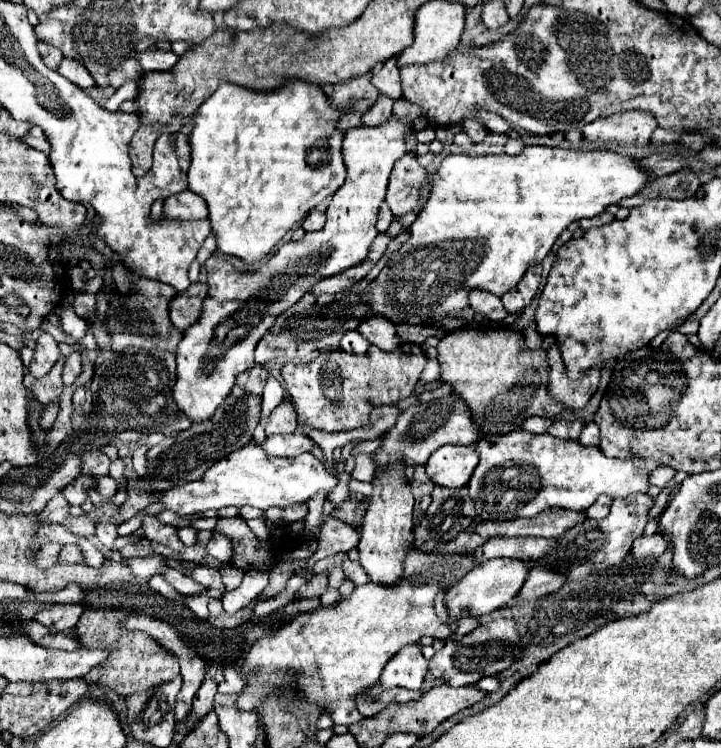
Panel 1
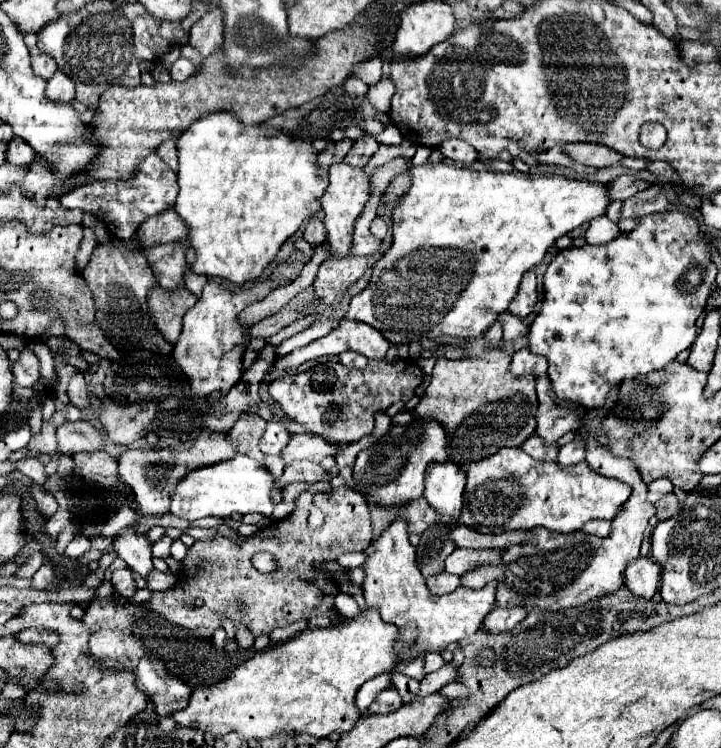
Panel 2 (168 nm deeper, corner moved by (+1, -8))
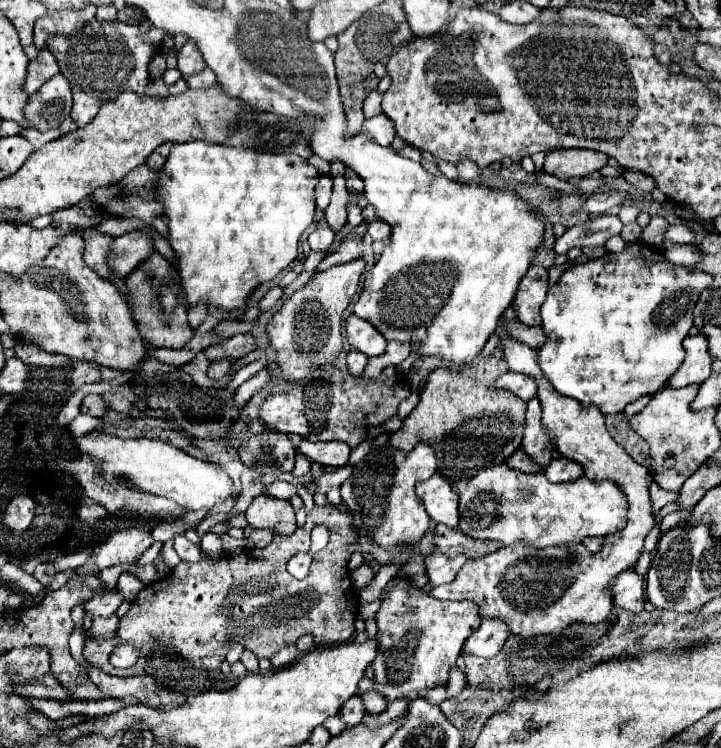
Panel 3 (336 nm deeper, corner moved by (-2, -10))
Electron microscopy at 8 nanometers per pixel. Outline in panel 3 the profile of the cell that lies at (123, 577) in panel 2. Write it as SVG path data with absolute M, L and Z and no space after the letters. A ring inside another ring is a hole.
M118 589L108 591L108 593L96 591L94 597L86 603L86 611L88 611L92 617L98 617L98 615L108 617L108 615L116 613L116 609L118 609L122 603L124 603L124 595L122 595Z

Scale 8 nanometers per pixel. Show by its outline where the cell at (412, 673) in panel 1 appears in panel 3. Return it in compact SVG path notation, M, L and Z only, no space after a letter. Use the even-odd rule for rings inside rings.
M354 695L352 699L348 699L340 711L340 717L346 723L346 727L354 727L356 723L362 721L364 715L366 715L366 709L364 709L364 701L360 695Z

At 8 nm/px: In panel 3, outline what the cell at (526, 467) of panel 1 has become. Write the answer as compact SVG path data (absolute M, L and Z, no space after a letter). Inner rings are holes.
M500 463L488 469L478 471L470 479L460 479L454 483L456 493L460 495L460 531L474 539L490 539L502 545L512 545L524 541L530 547L560 547L566 543L580 543L584 537L608 535L624 527L626 517L626 495L612 481L592 483L584 475L568 483L550 483L544 473L524 473L510 469L508 463Z

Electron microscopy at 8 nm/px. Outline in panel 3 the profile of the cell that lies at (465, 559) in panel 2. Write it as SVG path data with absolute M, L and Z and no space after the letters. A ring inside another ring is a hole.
M432 553L426 559L426 575L430 579L430 583L436 585L444 585L450 583L456 573L460 571L460 567L466 563L466 555L458 555L458 557L446 557L444 553Z

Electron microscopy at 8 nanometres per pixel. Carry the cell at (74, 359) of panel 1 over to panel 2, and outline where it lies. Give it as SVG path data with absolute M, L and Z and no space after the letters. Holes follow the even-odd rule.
M77 373L77 375L71 377L67 395L69 395L71 405L75 405L75 407L79 407L79 409L89 407L89 389L87 389L87 383L85 383L85 379L83 379L81 373Z

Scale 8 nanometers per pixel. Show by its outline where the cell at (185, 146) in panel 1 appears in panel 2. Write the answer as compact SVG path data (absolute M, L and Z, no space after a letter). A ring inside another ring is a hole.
M167 139L161 143L161 147L155 151L171 169L177 169L177 149L175 149L175 139Z

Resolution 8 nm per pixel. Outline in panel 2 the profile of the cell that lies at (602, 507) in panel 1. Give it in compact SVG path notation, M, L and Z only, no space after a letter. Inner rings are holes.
M589 521L589 523L585 523L585 525L581 527L581 533L605 537L605 535L609 533L609 529L611 529L611 523L607 523L607 521Z

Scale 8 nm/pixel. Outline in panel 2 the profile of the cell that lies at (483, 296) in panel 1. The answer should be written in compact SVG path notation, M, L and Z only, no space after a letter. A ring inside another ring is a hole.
M501 313L499 317L497 317L497 321L503 325L503 337L507 339L507 341L513 341L513 339L517 339L517 337L525 337L527 333L529 333L529 325L527 323L523 323L521 319L517 319L515 315L511 315L511 313Z

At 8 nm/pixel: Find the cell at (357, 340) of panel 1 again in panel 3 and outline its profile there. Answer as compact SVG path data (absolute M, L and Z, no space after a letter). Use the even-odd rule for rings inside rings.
M348 351L346 361L348 361L348 371L352 375L356 375L356 377L360 377L364 373L366 365L368 365L368 357L362 355L362 353L358 353L358 351Z

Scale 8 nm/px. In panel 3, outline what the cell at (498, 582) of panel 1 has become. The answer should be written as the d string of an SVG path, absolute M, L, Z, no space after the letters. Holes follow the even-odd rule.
M396 579L396 585L382 595L376 613L378 657L372 663L378 683L376 691L388 697L388 701L400 697L416 699L420 689L448 681L450 667L462 653L468 635L480 627L480 621L476 603L438 601L422 589L412 587L406 579Z

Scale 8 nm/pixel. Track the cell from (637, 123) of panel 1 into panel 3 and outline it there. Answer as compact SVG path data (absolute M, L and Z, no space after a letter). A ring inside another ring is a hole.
M554 149L546 153L544 171L564 181L570 177L584 177L608 165L608 155L590 149Z

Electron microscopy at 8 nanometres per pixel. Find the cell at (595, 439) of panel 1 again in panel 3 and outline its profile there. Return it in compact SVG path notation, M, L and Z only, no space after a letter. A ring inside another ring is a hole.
M552 459L550 465L546 467L544 475L552 483L562 483L562 481L574 481L582 475L582 467L574 459Z

